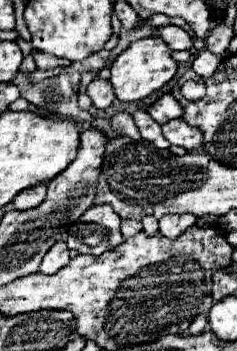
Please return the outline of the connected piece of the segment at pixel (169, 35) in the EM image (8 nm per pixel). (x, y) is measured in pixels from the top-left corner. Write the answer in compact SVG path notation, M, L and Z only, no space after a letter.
M165 25L165 27L159 27L157 35L161 35L161 39L169 45L169 49L191 49L193 41L189 37L189 33L177 25Z

